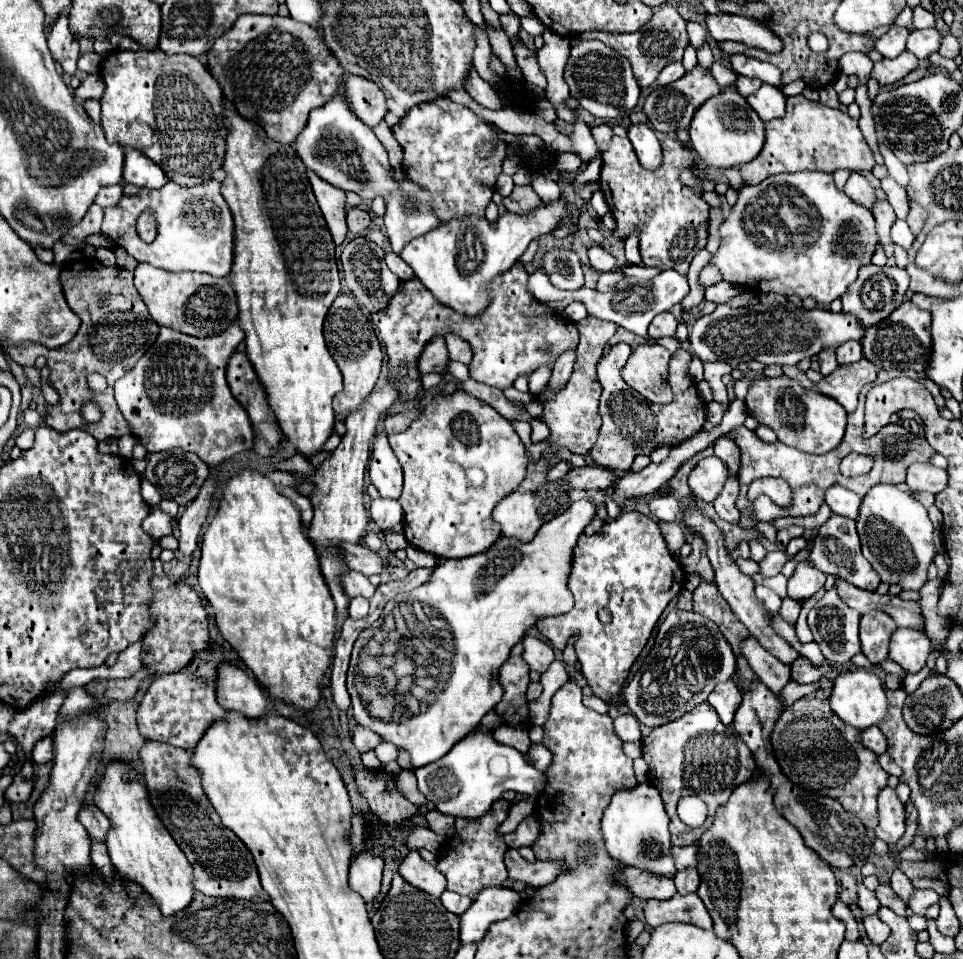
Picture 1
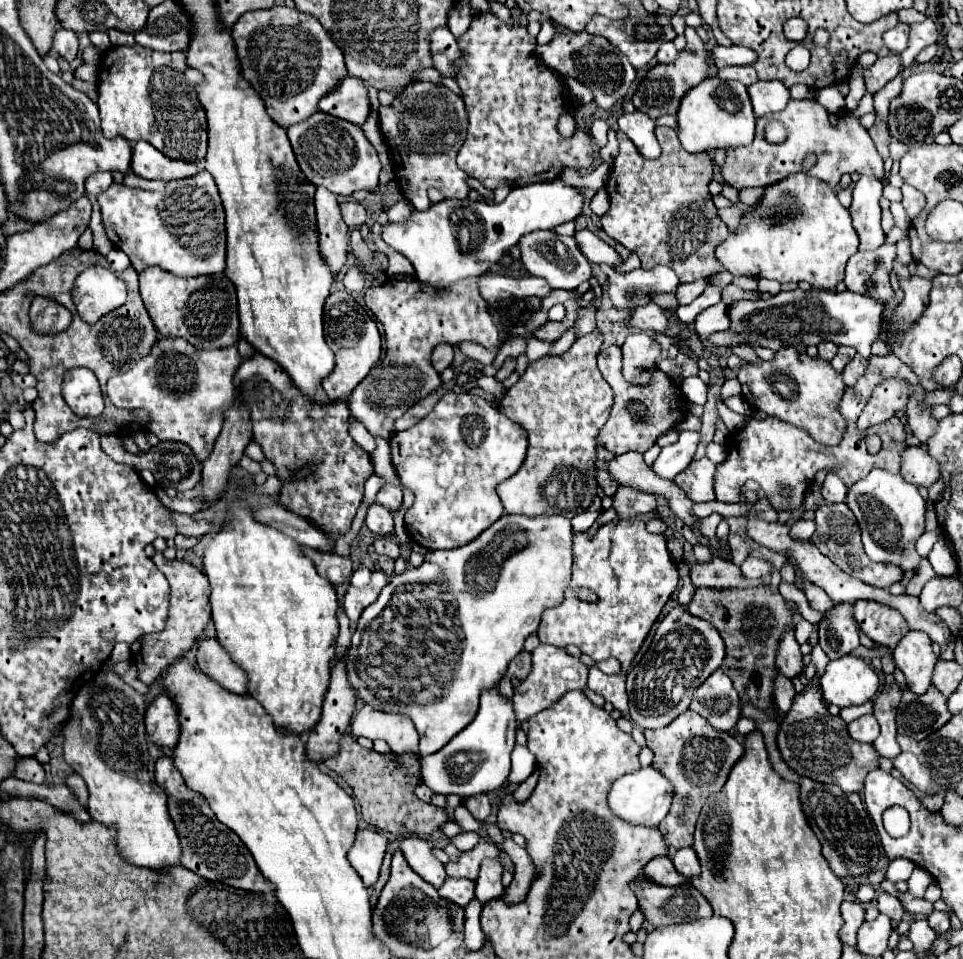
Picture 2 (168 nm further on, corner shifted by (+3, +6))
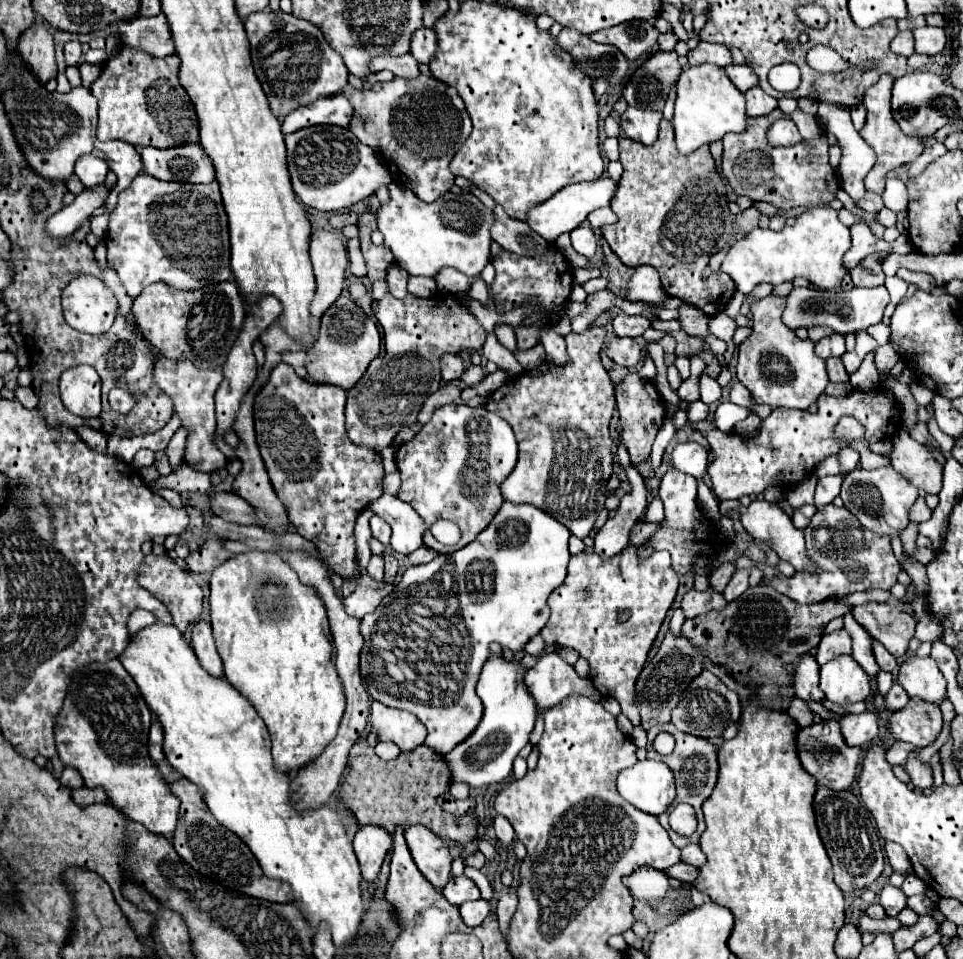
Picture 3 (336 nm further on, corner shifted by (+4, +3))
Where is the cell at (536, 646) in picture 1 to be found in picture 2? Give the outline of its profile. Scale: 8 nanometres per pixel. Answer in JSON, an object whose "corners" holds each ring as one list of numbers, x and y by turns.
{"corners":[[540,644,534,652,532,652,532,670,526,676,524,682,520,682,520,686,514,688,514,708,516,708,516,718,518,724,534,714,538,714,540,710,546,710,548,706,552,706,554,702,558,702,566,692,570,690,586,690,588,682,588,666,580,662,580,658,574,658,570,654,566,654,564,648,558,646,550,646,550,644]]}

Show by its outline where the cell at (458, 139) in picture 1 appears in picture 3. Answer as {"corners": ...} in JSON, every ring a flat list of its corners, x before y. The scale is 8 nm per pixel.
{"corners":[[419,75,415,81,395,77,377,93,367,89,357,91,351,85,345,87,345,93,355,109,349,125,351,133,375,151,381,149,383,161,397,185,411,189,427,203,453,187,455,175,449,171,449,163,471,133,471,119,463,99,451,85]]}

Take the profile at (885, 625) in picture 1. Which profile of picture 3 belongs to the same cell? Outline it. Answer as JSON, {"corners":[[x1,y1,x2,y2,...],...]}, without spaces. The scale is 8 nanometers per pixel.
{"corners":[[863,603,851,609,855,621,867,629,867,633,883,643,883,647,895,655,903,657,907,653,909,641,915,635,915,617,897,605,889,603]]}

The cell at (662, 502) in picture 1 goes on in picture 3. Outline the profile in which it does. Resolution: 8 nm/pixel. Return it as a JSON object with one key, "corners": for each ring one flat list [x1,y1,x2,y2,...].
{"corners":[[627,469,627,481,631,491,621,497,621,505,613,517,599,529,595,535,595,553,601,557,613,557,619,549,629,545,629,533,633,525,645,515,647,511,647,487,645,479,639,475,637,469]]}

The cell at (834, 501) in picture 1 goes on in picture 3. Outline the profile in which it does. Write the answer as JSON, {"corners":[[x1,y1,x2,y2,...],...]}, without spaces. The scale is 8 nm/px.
{"corners":[[831,475,831,477,823,477,817,481,817,491,815,491,815,503,817,505,827,505,833,503,833,499,839,495,841,491,841,475]]}

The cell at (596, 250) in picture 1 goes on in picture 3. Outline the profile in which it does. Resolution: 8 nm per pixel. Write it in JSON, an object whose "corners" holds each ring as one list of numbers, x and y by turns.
{"corners":[[587,223,585,225,579,225,577,229,571,231,571,243,573,243,573,249,577,253,581,253,583,257,587,257,587,259,591,259,595,255,597,241,595,241,593,229]]}

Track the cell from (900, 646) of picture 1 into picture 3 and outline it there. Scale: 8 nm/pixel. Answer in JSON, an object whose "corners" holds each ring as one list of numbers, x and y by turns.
{"corners":[[907,657,899,665,897,681,903,685,909,697,921,697,923,701,939,703,947,695,945,677,933,657]]}

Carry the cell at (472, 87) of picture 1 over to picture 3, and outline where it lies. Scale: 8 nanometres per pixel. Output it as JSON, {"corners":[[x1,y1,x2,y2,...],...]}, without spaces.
{"corners":[[421,27,415,31,415,37,411,37,411,55,419,63,431,63,431,59,437,53,437,33,433,27]]}

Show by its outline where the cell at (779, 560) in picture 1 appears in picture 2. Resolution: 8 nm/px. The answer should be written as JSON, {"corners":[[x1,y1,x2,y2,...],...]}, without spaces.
{"corners":[[748,556,744,560,744,564,740,566,740,570,744,572,744,578,762,578,762,576,770,574,772,562,760,560,760,558,754,558,754,556]]}

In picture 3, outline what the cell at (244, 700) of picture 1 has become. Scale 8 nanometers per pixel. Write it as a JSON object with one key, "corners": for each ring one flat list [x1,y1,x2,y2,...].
{"corners":[[199,621,193,625,193,639,191,639,191,647,199,659,199,665,211,673,213,677,225,677,223,673,223,661,221,655,215,647,215,637,211,633,211,625,205,621]]}

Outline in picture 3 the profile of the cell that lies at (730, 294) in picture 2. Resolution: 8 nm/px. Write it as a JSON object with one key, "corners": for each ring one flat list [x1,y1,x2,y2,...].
{"corners":[[745,297,745,303,753,315,753,333,739,345,737,379,751,391,755,403,765,403,773,409,807,409,823,395,829,383,825,359,815,355,811,339,801,341,791,329,785,329,781,323,783,297]]}

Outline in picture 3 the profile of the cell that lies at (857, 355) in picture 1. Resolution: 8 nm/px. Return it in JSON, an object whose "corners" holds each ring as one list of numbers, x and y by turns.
{"corners":[[831,357,827,359,827,373,829,373,829,379,833,383,841,383,841,381,849,381,849,375,843,367,843,361,839,357]]}

